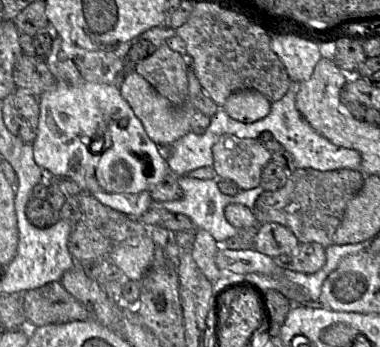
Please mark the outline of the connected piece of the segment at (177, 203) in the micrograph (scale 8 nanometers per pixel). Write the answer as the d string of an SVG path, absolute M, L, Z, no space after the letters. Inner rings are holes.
M189 176L177 178L178 185L182 189L183 195L174 201L157 202L152 201L150 209L164 209L172 214L182 214L187 216L195 225L196 229L202 229L212 235L215 241L222 245L228 238L237 234L238 229L234 228L225 218L224 209L231 203L238 203L253 209L257 198L264 192L261 186L249 190L241 190L235 196L223 194L218 186L217 179L201 180Z

